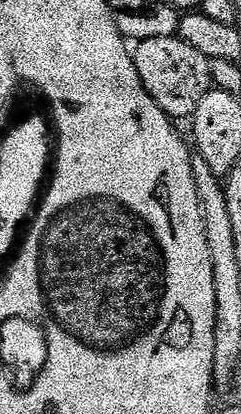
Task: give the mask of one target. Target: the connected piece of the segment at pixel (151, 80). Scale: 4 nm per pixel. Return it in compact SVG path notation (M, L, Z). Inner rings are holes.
M177 36L142 40L132 49L131 55L147 94L151 94L159 110L166 112L174 122L188 121L193 117L199 102L203 102L213 88L211 62L199 54L195 46L187 46L187 42Z

